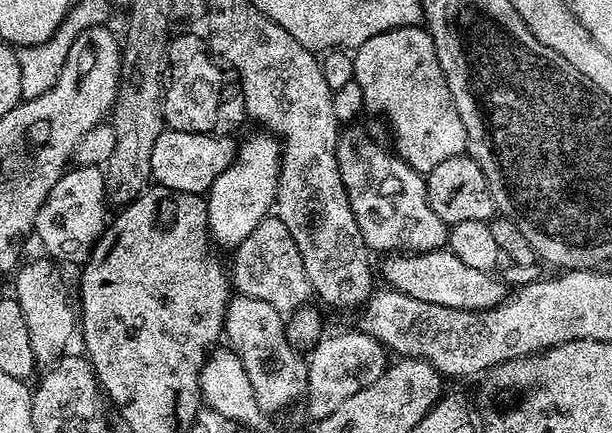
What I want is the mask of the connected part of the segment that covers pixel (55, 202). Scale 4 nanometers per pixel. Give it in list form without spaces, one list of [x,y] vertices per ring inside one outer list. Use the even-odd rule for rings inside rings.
[[[75,165],[62,173],[57,183],[53,183],[53,191],[49,191],[45,203],[37,211],[33,233],[34,236],[39,236],[39,241],[47,252],[44,254],[48,258],[59,263],[82,263],[92,256],[108,217],[109,206],[103,169],[97,165]]]

